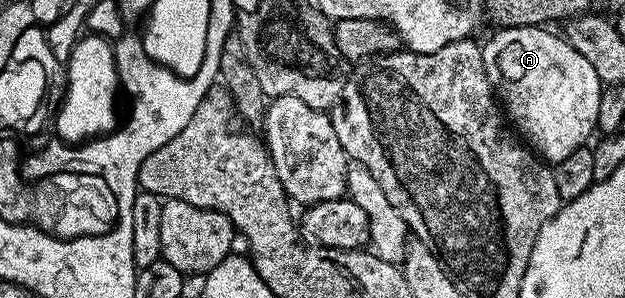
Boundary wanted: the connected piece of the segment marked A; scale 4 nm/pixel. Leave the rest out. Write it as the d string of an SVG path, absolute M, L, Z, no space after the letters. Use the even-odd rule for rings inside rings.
M542 26L536 27L512 27L501 28L495 31L495 35L487 42L483 43L482 57L484 58L485 72L488 74L489 82L493 85L495 93L499 96L501 103L504 105L507 115L510 117L513 127L517 133L547 162L555 164L568 158L569 154L580 147L583 147L589 140L590 134L594 134L597 129L598 108L600 108L600 100L604 85L592 64L578 50L561 35L550 33L549 29Z

